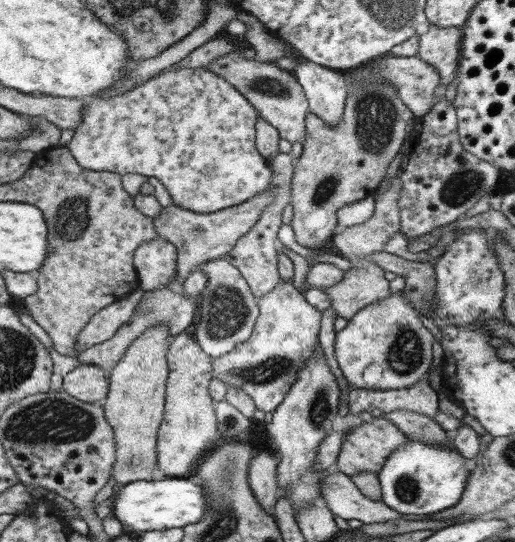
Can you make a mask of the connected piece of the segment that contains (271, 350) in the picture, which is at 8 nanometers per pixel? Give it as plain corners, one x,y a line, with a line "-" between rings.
279,279
271,291
257,298
258,314
249,337
229,353
211,359
213,379
238,387
253,400
257,411
273,411
283,399
297,370
314,356
321,311
306,302
292,284

